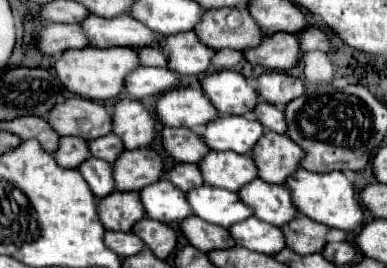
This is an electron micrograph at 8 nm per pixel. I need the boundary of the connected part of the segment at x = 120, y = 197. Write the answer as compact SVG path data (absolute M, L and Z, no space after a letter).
M119 191L97 201L97 215L107 231L131 231L133 223L145 217L139 195Z

